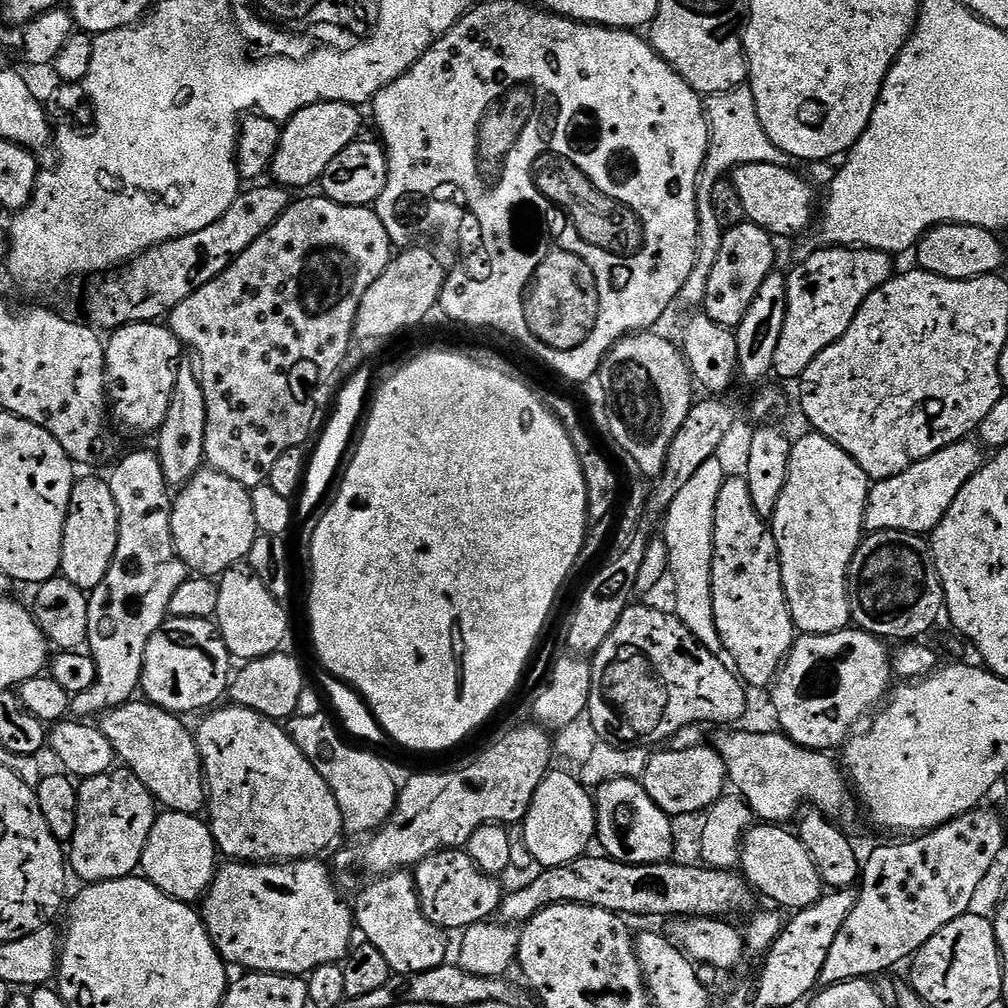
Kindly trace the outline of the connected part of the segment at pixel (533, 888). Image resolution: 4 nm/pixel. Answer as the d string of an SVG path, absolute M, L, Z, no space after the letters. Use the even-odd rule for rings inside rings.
M585 854L569 864L537 871L537 876L525 888L520 888L517 892L510 893L509 896L507 893L501 899L499 919L512 926L520 926L551 904L589 904L592 908L604 908L608 912L627 914L629 917L632 915L724 918L729 915L727 912L736 912L748 904L750 885L736 870L707 866L695 868L692 864L674 864L675 862L642 865L623 864L621 861L609 859L604 854L592 855Z

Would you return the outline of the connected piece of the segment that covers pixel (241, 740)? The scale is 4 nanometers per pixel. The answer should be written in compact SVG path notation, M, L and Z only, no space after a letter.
M224 707L209 711L194 732L208 789L206 823L212 829L217 849L223 855L225 852L229 861L253 864L306 860L331 849L344 832L344 816L322 774L314 770L306 754L298 750L277 721L249 708Z

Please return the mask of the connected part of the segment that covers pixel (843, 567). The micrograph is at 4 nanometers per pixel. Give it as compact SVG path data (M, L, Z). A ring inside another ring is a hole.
M818 431L809 433L809 436L793 443L786 486L782 486L782 494L770 517L770 527L778 546L782 586L792 621L796 624L797 633L813 636L842 632L853 623L852 601L848 599L848 571L866 535L864 511L868 505L870 478L862 466L842 450L842 446Z

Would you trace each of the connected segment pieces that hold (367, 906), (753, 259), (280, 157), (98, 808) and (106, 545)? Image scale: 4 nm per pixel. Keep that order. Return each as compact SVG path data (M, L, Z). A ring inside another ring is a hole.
M397 870L387 875L375 877L364 888L360 901L354 904L354 924L365 941L374 946L374 950L382 953L382 958L391 966L393 973L404 976L418 974L422 971L434 970L449 959L448 940L445 929L439 928L420 909L420 895L416 892L416 878L411 871Z
M751 222L735 224L733 228L727 229L723 233L719 248L714 252L716 260L711 261L712 269L706 282L706 294L702 303L703 315L709 316L724 328L735 330L742 322L742 318L746 318L746 310L750 302L754 302L754 294L758 294L758 286L762 286L762 282L766 282L768 275L777 267L775 243L777 244L777 241L772 233Z
M323 100L317 104L298 110L283 125L280 145L270 169L275 183L281 188L295 190L308 188L317 183L324 175L326 166L346 150L361 135L361 109L355 104L343 104L337 100Z
M120 766L106 774L89 776L78 788L78 826L66 860L80 882L117 880L139 869L146 838L158 815L158 802L146 790L142 778Z
M84 476L75 481L70 494L70 506L66 514L66 526L62 538L62 558L59 575L65 576L74 586L91 594L106 578L110 562L116 556L118 546L118 506L114 494L110 494L107 479Z

